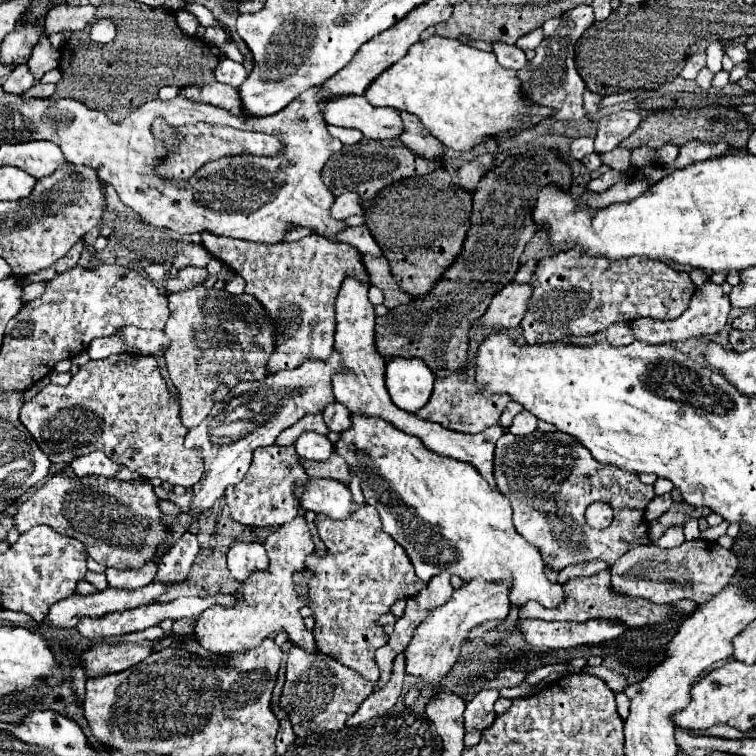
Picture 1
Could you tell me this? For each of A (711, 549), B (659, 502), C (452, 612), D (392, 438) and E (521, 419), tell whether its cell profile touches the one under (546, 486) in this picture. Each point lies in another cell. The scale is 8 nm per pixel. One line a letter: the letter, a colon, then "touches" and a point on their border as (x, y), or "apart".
A: touches (631, 549)
B: touches (645, 508)
C: apart
D: touches (516, 527)
E: touches (522, 435)

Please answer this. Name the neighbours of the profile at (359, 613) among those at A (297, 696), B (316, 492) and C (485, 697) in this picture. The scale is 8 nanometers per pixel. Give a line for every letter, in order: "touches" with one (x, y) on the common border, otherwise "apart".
A: touches (348, 667)
B: touches (333, 517)
C: apart

